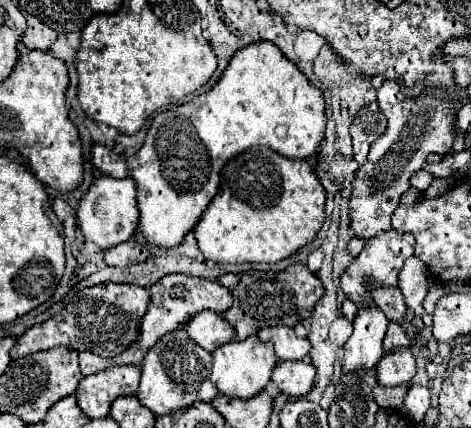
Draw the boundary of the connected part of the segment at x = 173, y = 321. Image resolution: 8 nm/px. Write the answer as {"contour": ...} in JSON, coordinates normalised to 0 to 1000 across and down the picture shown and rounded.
{"contour":[[[357,640],[344,645],[344,654],[335,654],[335,664],[327,664],[318,673],[318,715],[297,752],[297,780],[293,794],[285,804],[276,804],[272,818],[263,818],[255,832],[242,832],[238,841],[217,841],[204,827],[178,822],[170,827],[170,869],[178,879],[187,874],[208,874],[225,860],[238,855],[259,855],[259,850],[280,850],[280,855],[297,855],[310,822],[357,776],[369,776],[378,766],[395,762],[395,748],[403,748],[403,738],[412,738],[425,724],[454,724],[459,734],[476,734],[493,710],[493,687],[484,673],[463,668],[450,654],[433,654],[433,650],[412,650],[412,645],[395,645],[395,640]]]}

